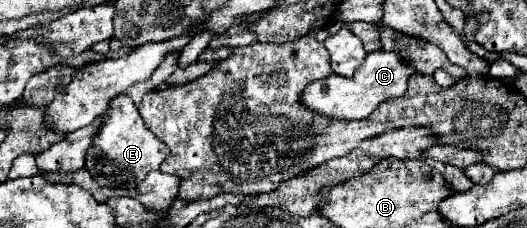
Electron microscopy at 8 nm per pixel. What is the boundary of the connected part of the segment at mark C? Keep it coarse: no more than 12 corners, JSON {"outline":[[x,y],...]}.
{"outline":[[395,52],[367,54],[351,78],[311,82],[299,104],[331,120],[367,118],[403,96],[413,70]]}

